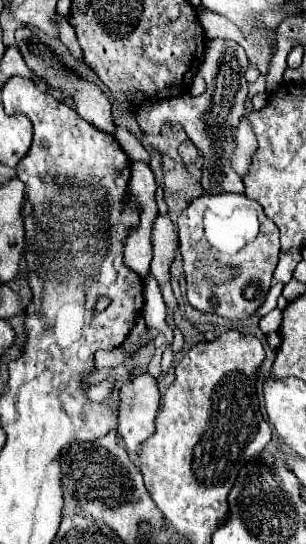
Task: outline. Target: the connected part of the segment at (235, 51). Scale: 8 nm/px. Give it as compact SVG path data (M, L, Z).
M213 40L207 44L205 58L201 64L201 76L207 82L207 90L201 96L185 94L181 98L171 98L169 102L153 102L151 106L141 106L137 110L135 120L147 134L161 134L165 124L181 124L189 140L197 146L203 156L201 168L201 186L205 194L223 194L235 192L243 194L243 180L233 170L231 158L235 152L233 130L237 130L241 116L245 114L247 100L247 80L245 70L249 62L245 50L233 40Z

